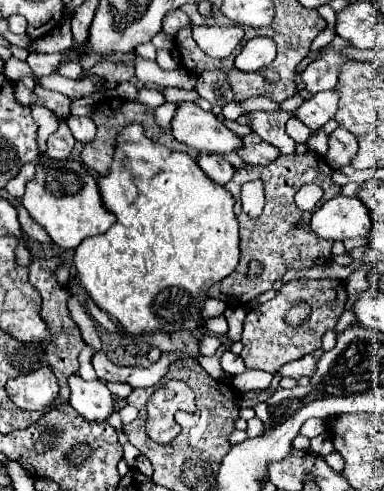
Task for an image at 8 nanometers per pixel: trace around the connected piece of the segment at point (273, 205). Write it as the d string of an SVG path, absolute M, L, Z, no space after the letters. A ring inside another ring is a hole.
M307 150L305 154L291 154L291 156L279 156L275 162L267 166L247 166L243 170L237 170L235 178L225 186L237 202L241 202L241 186L251 180L263 180L265 182L265 210L257 218L249 218L243 210L235 210L239 218L239 228L241 228L241 260L231 276L209 288L211 298L221 298L227 300L229 306L245 306L249 304L255 296L267 292L273 288L275 280L283 278L287 270L301 270L301 268L313 268L313 266L323 266L331 262L333 258L333 240L323 240L311 232L309 226L311 216L317 208L321 207L325 200L335 198L341 194L341 186L333 182L333 168L323 160L313 150ZM303 184L317 184L325 190L321 200L316 207L309 212L303 212L295 204L295 194ZM299 220L307 220L303 228L297 226ZM251 260L259 260L265 268L265 272L257 280L247 280L247 266Z

